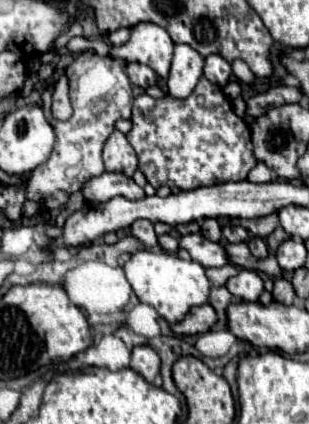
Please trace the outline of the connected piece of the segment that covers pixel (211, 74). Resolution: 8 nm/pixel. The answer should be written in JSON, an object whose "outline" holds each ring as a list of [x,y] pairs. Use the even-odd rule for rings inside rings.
{"outline":[[[209,55],[209,57],[205,57],[203,75],[211,83],[217,83],[217,85],[225,87],[227,81],[229,81],[229,77],[231,77],[231,65],[221,55]]]}

